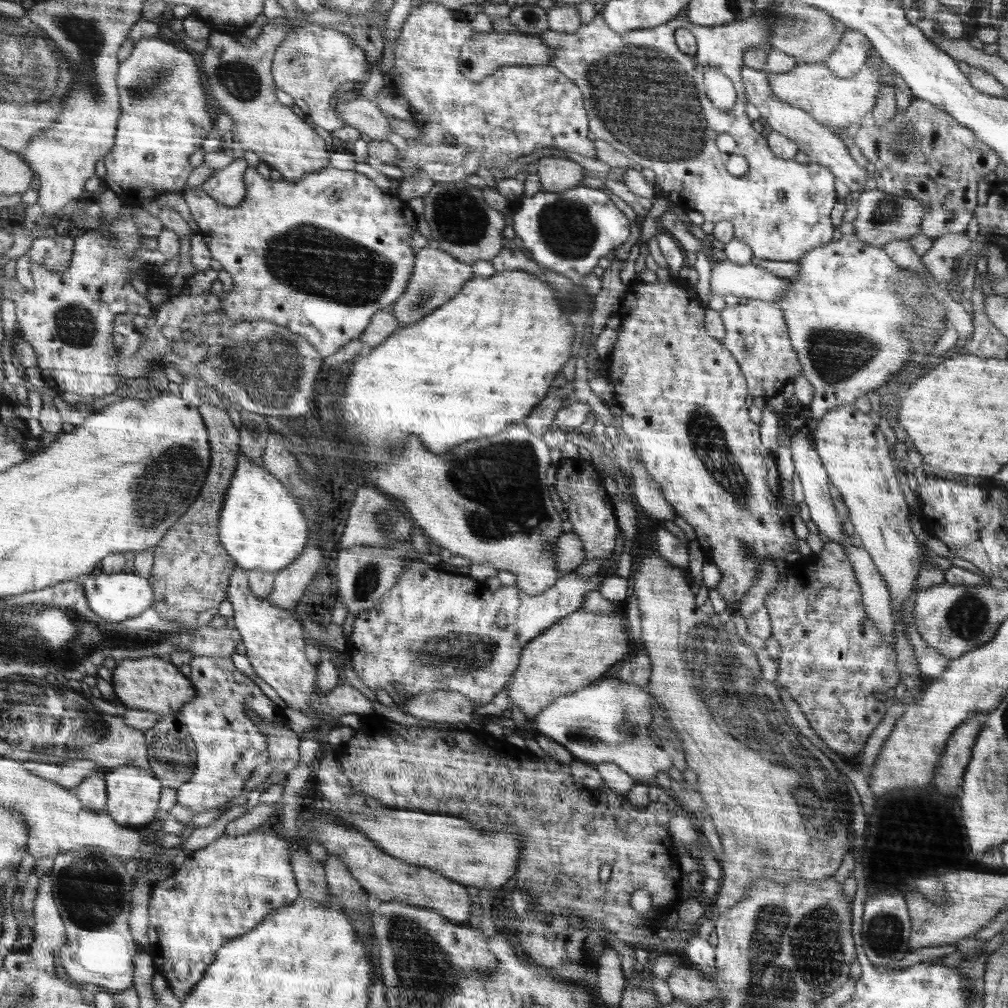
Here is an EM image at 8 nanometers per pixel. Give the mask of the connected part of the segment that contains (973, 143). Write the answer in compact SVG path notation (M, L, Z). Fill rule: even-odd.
M916 99L911 102L908 108L902 109L901 111L896 111L895 115L882 126L872 125L872 126L860 126L854 129L854 140L857 144L857 147L864 153L864 156L869 160L869 162L874 163L876 171L873 174L876 179L876 186L878 189L887 192L888 194L900 196L900 197L910 197L923 202L927 209L925 210L924 216L922 217L920 223L919 233L921 235L930 237L932 239L937 239L939 236L948 233L962 233L964 228L968 226L970 218L972 218L972 210L976 208L976 184L982 176L986 176L992 170L998 166L1000 158L998 154L990 148L986 143L983 143L980 139L977 138L977 135L973 133L969 128L962 126L962 123L959 123L953 115L948 114L945 110L942 110L940 107L936 107L933 103Z

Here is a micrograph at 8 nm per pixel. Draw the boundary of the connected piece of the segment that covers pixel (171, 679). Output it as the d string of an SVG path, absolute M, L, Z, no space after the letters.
M169 658L124 659L118 662L113 674L116 676L112 680L116 684L114 691L122 704L132 709L142 708L162 716L180 714L185 706L198 696L193 679L182 674L180 667L173 664Z

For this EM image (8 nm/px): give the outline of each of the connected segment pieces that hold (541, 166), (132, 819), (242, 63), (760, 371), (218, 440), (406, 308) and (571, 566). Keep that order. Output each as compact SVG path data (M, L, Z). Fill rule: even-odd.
M550 156L537 161L542 191L558 192L580 186L584 168L572 159Z
M122 766L106 770L109 788L109 812L122 826L133 828L152 827L161 809L162 796L166 790L165 783L153 772L140 766Z
M281 21L267 22L262 27L260 35L247 47L242 46L238 39L234 39L234 35L214 30L209 39L208 48L202 54L204 61L200 65L206 76L208 94L212 96L216 107L220 109L220 112L229 114L237 122L230 136L235 145L242 147L245 151L253 150L261 161L268 163L272 169L278 170L284 180L298 182L307 174L314 174L325 169L328 166L328 152L326 152L324 140L316 132L312 136L312 128L300 116L296 116L289 106L281 104L276 99L277 85L272 75L273 56L292 28L296 27L286 25Z
M759 299L728 300L720 314L725 326L722 345L740 364L742 375L745 375L746 382L749 382L752 398L762 396L770 399L782 393L786 384L802 376L802 366L790 342L784 312L778 306Z
M203 404L202 406L199 406L199 410L202 411L203 417L205 418L207 426L209 427L210 441L213 448L213 465L209 472L208 481L205 484L205 488L200 493L199 499L192 505L189 512L181 518L181 521L178 522L178 524L174 526L172 530L170 530L170 532L166 535L166 538L164 538L164 540L162 540L162 542L160 542L160 544L154 548L156 562L152 577L149 579L150 583L153 584L155 594L157 595L155 597L154 607L160 611L160 614L162 614L164 618L167 618L169 621L178 621L187 629L192 630L202 629L205 626L208 626L208 624L214 620L214 616L216 616L218 613L220 614L222 603L229 599L230 582L233 581L234 573L237 572L238 568L237 559L230 554L230 551L223 545L221 539L221 514L224 512L225 502L228 501L229 490L232 488L232 481L237 473L236 468L238 468L239 454L241 450L241 430L240 428L236 428L234 420L230 418L230 414L228 414L223 406Z
M426 246L419 249L414 274L408 282L408 290L402 298L390 307L399 320L398 328L408 327L421 322L428 314L434 313L448 300L452 300L473 278L472 267L453 255L440 249Z
M571 531L558 538L554 553L557 553L557 569L561 576L573 573L586 560L582 538Z

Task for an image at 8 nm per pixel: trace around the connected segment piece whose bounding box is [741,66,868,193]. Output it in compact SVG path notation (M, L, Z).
M747 66L741 70L741 75L748 103L758 108L761 117L767 120L767 124L772 131L779 132L786 138L794 140L798 150L807 154L810 162L829 167L837 175L838 180L842 180L852 192L861 193L863 191L868 180L866 168L856 162L840 135L834 134L830 127L818 122L809 111L778 99L778 96L774 95L772 86L769 85L769 75L766 70L761 71Z

